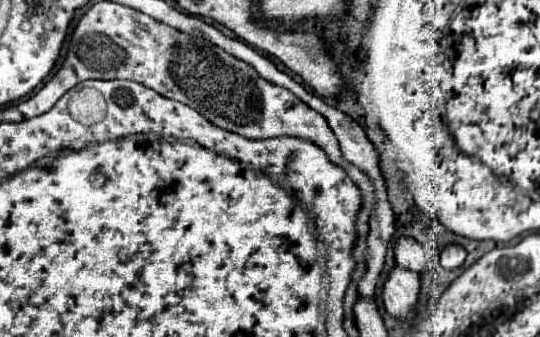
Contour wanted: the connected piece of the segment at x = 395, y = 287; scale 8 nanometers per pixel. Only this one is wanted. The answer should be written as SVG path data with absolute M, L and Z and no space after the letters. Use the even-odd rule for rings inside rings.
M400 266L394 268L382 292L388 314L400 320L412 318L416 312L418 296L420 296L420 276Z

